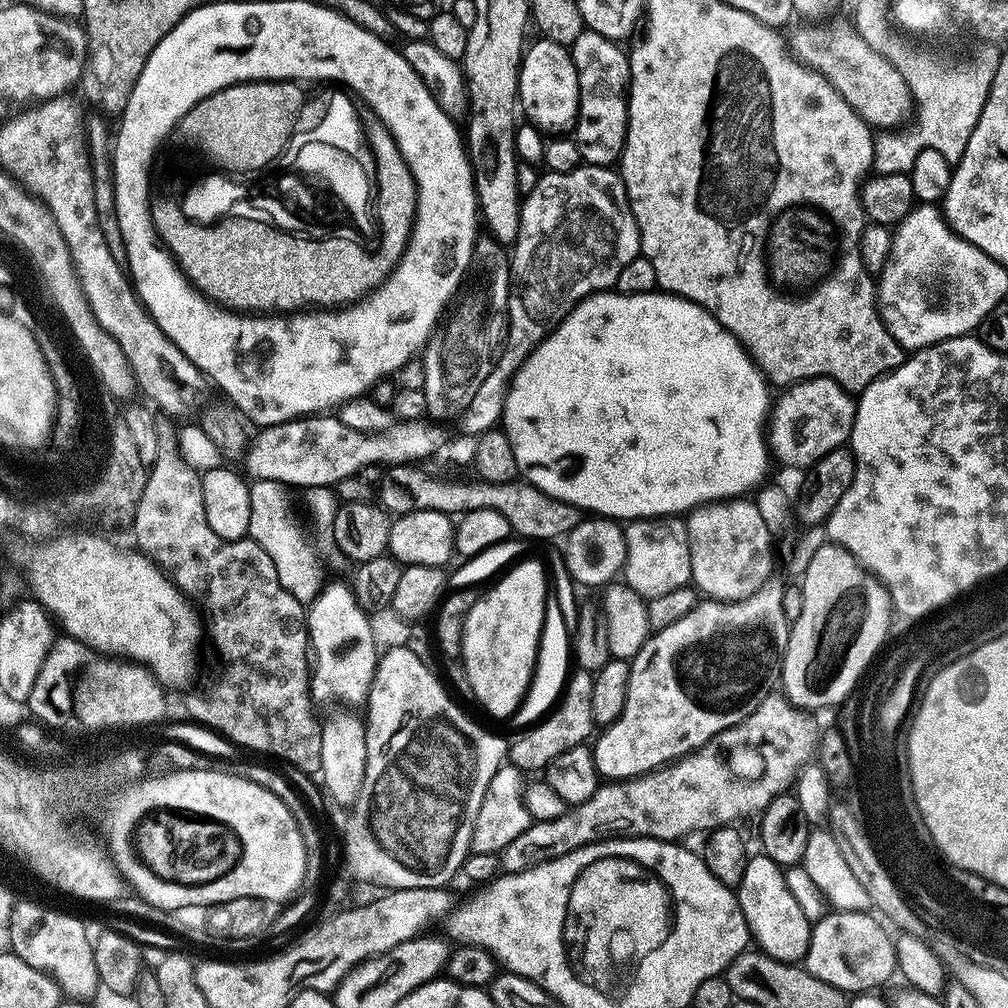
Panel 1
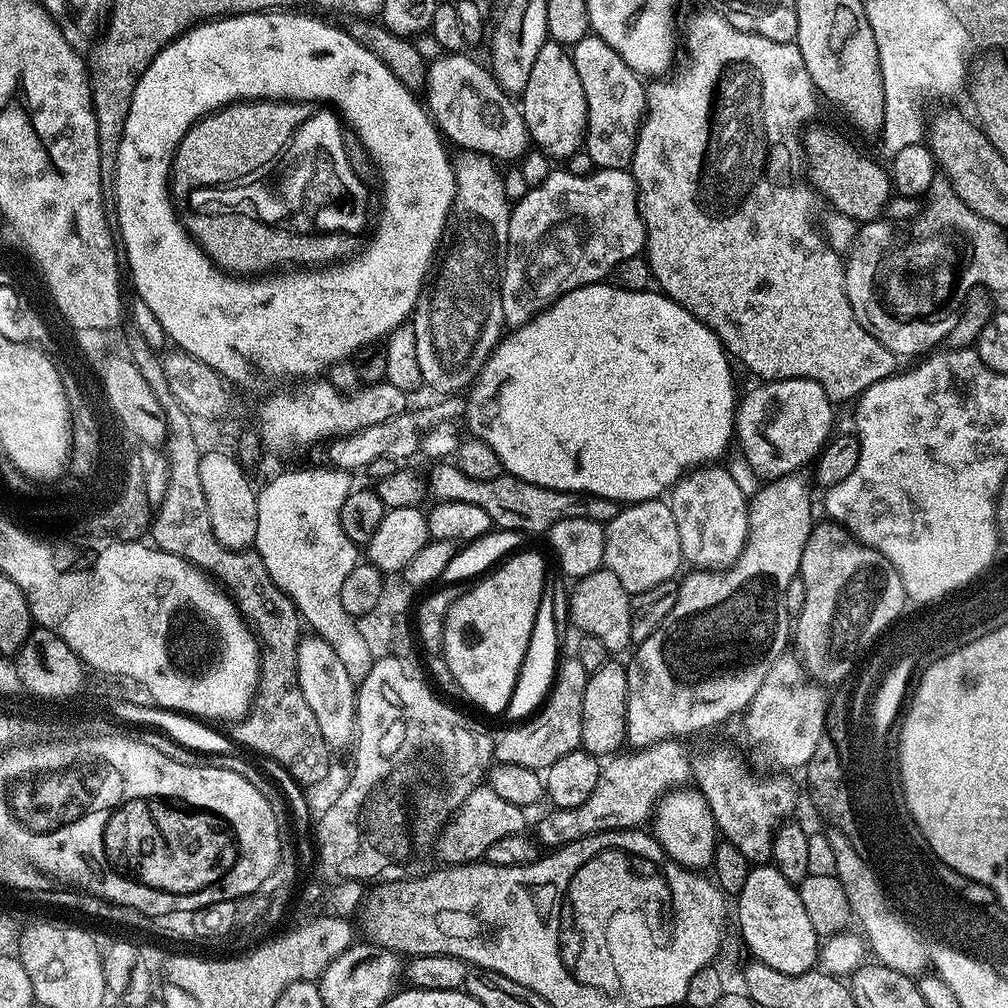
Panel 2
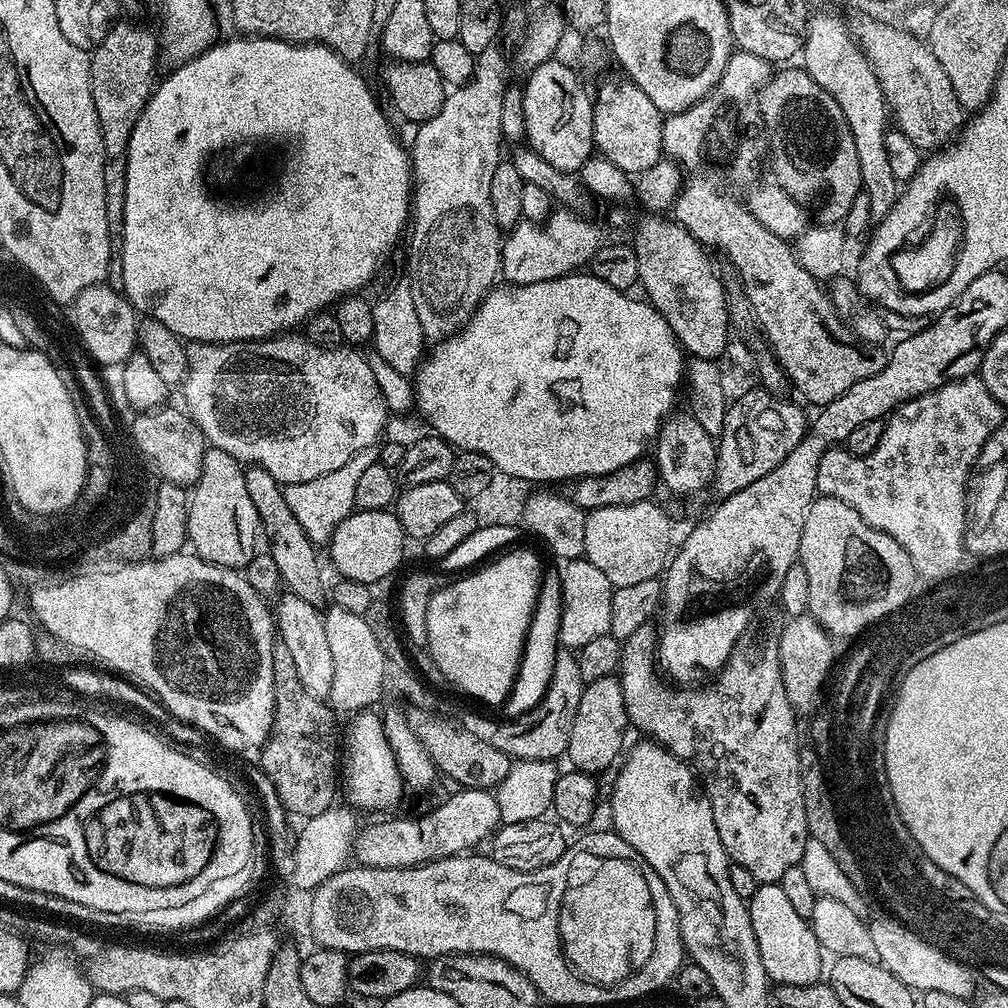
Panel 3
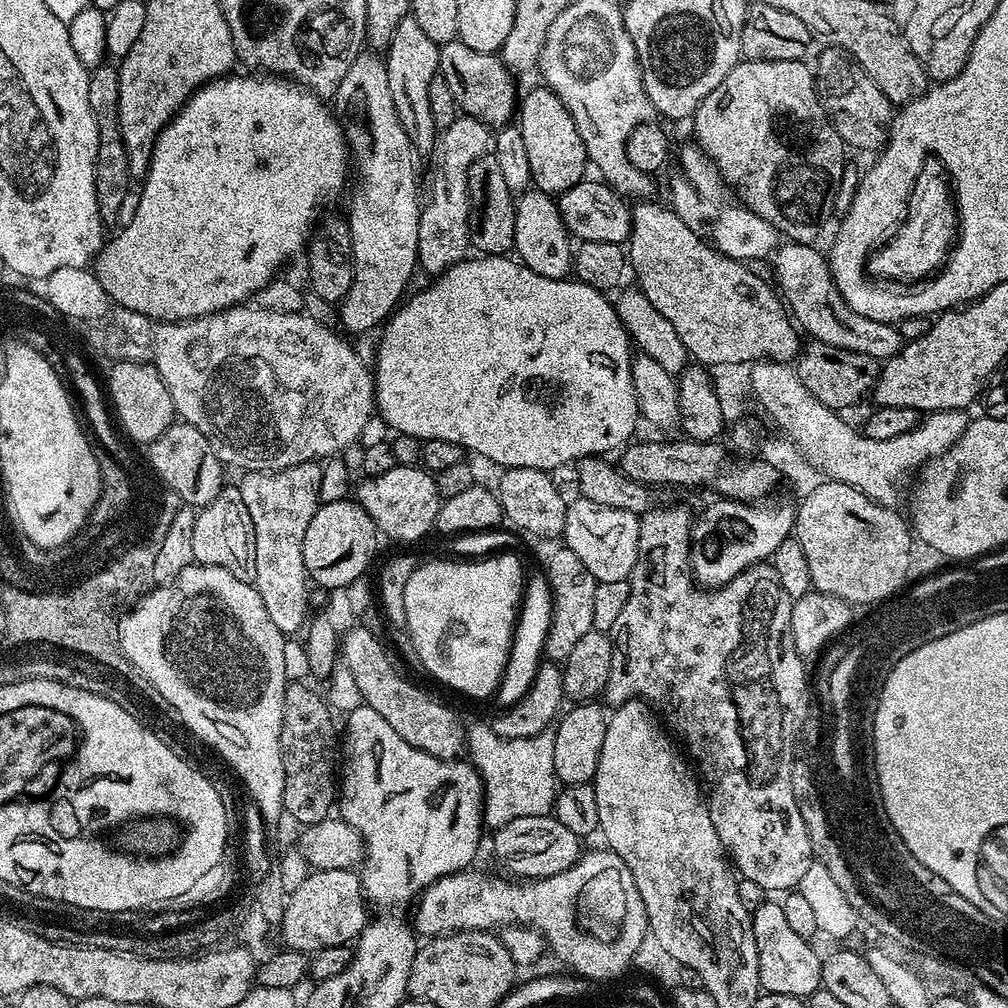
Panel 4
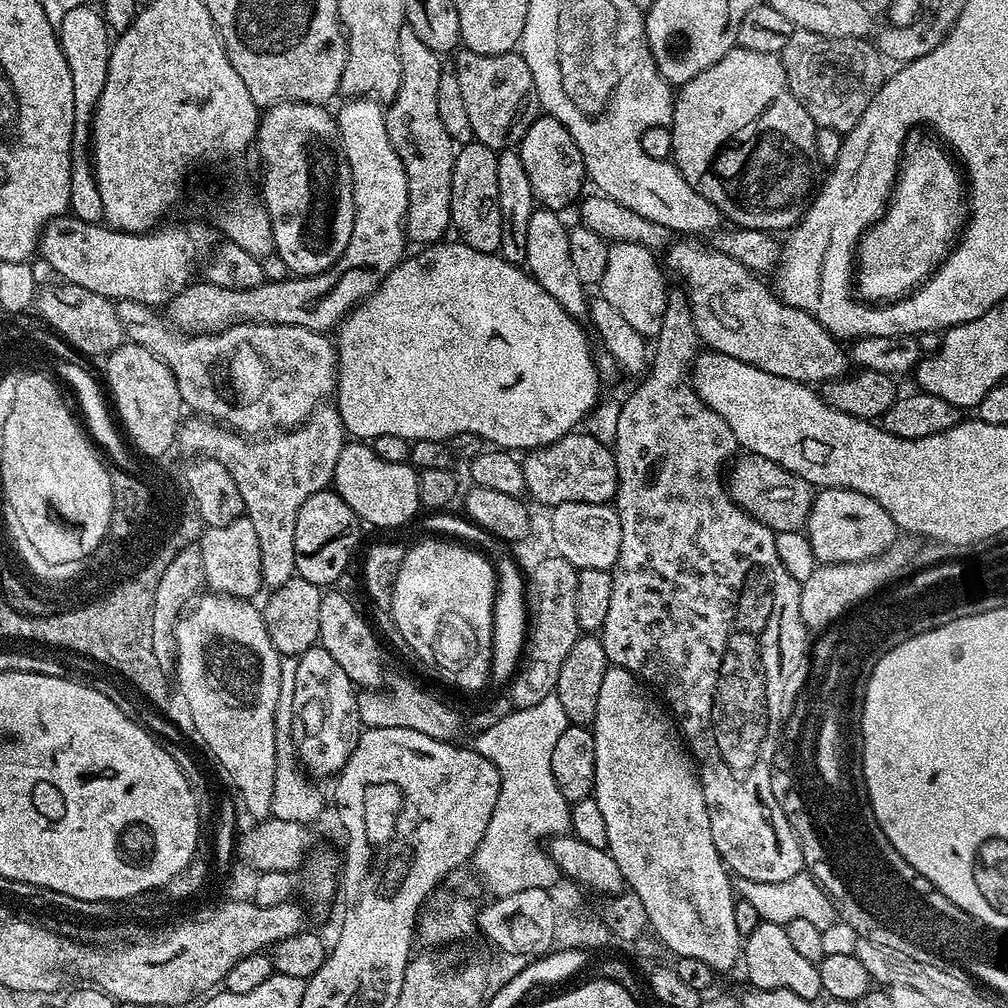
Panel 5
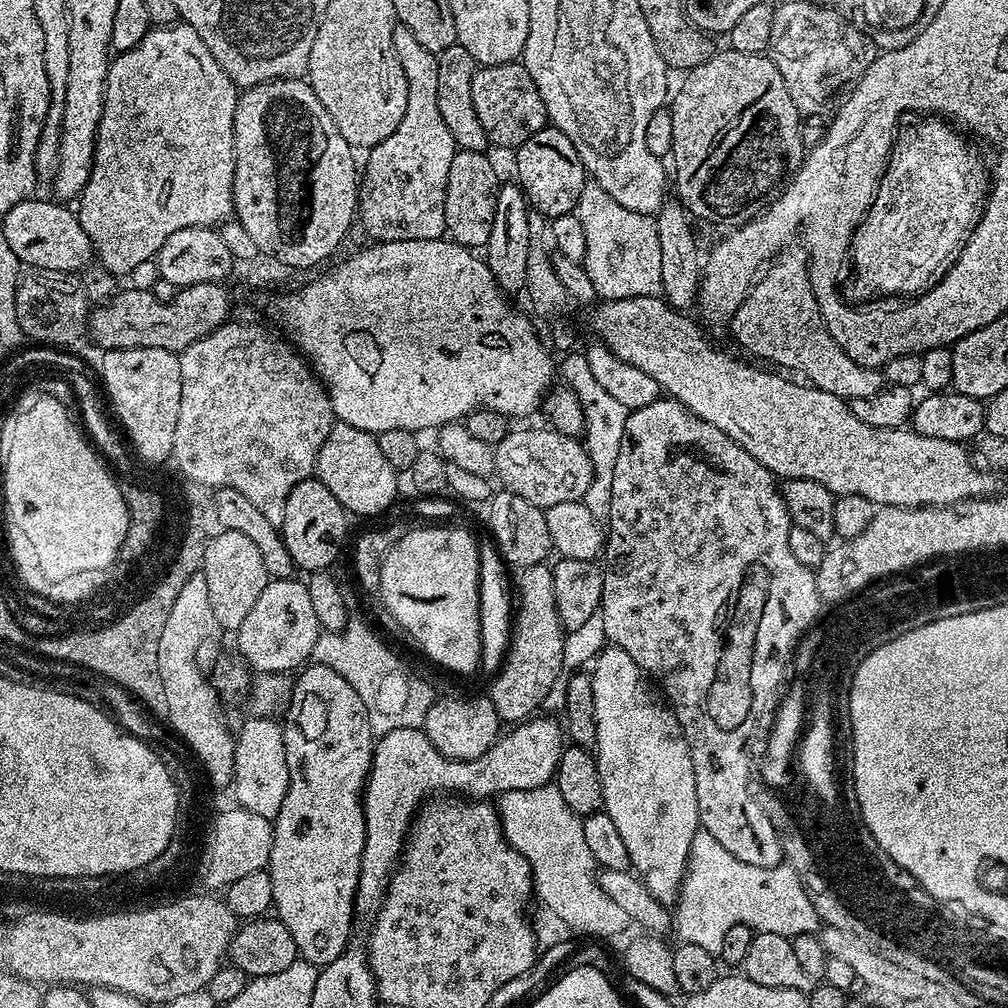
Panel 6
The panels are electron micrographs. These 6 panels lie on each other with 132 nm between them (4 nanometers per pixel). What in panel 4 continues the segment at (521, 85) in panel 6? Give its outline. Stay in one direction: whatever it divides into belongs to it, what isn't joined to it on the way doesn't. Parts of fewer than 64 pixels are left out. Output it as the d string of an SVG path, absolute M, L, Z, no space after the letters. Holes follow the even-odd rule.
M459 38L440 45L439 75L446 78L457 109L465 116L481 120L489 129L499 130L513 119L518 108L514 73L495 52L483 52L466 46Z

